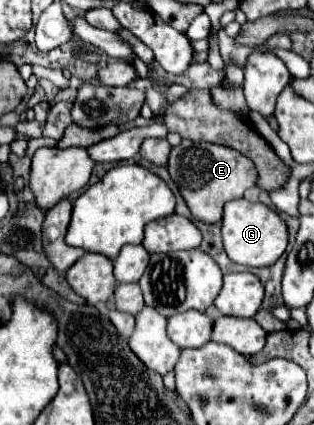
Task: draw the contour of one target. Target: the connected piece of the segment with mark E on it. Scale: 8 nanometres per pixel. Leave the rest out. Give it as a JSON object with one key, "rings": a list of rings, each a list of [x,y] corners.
{"rings":[[[182,139],[178,147],[172,147],[168,171],[172,181],[178,185],[190,213],[204,223],[220,221],[224,203],[240,199],[244,191],[256,183],[256,167],[248,157],[222,145],[196,143],[190,139]]]}

